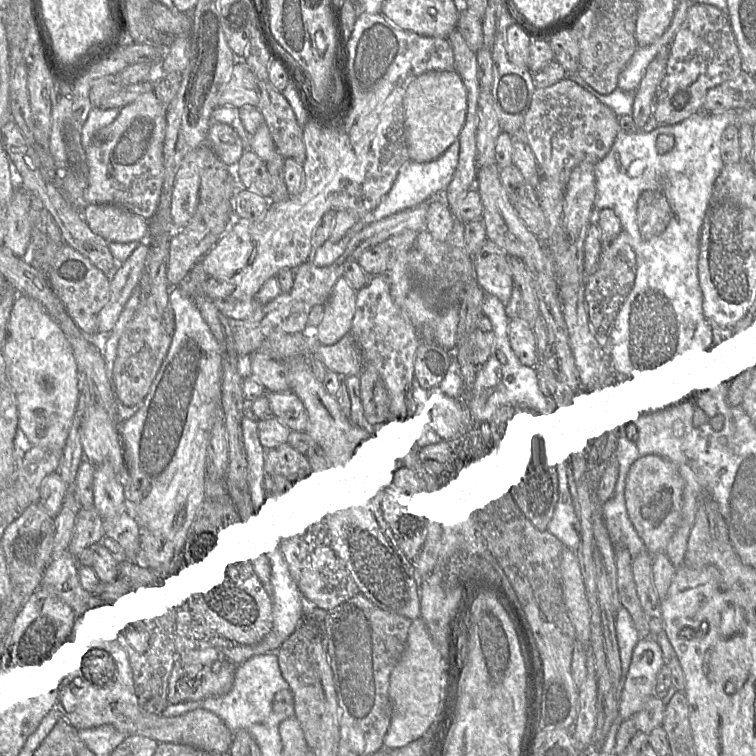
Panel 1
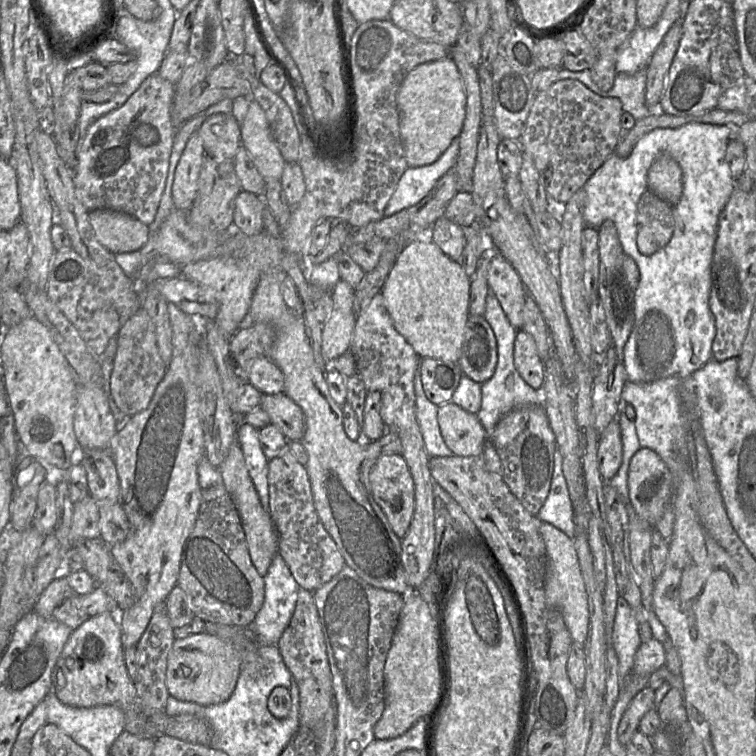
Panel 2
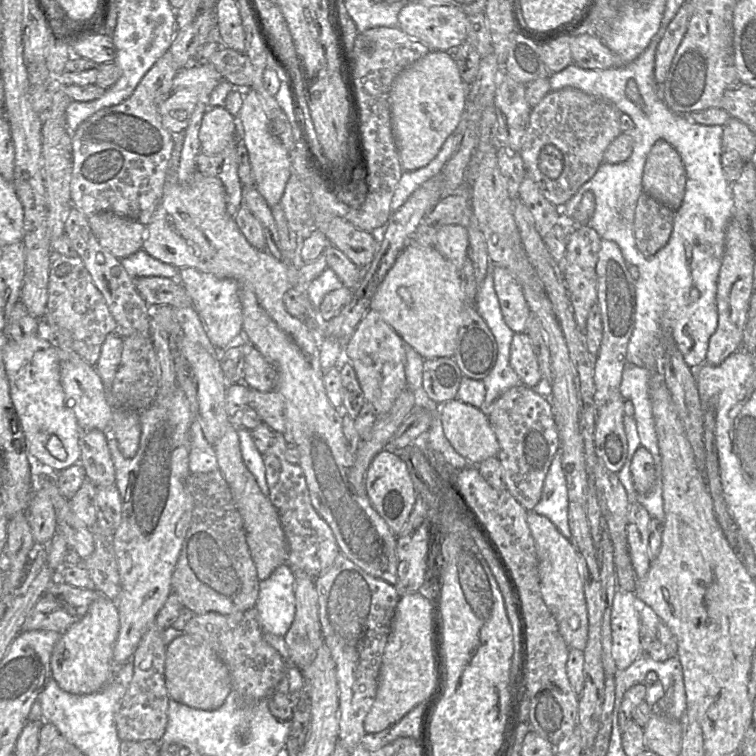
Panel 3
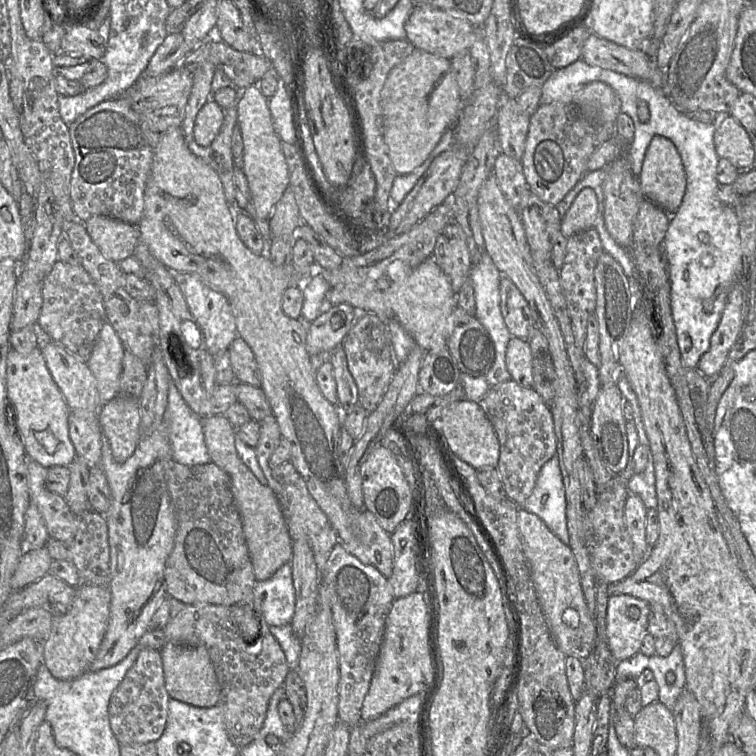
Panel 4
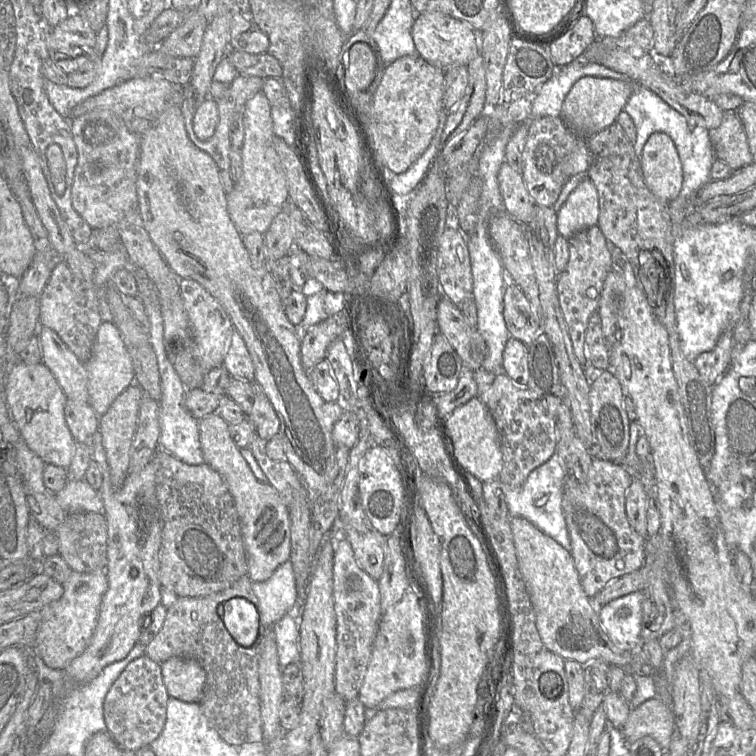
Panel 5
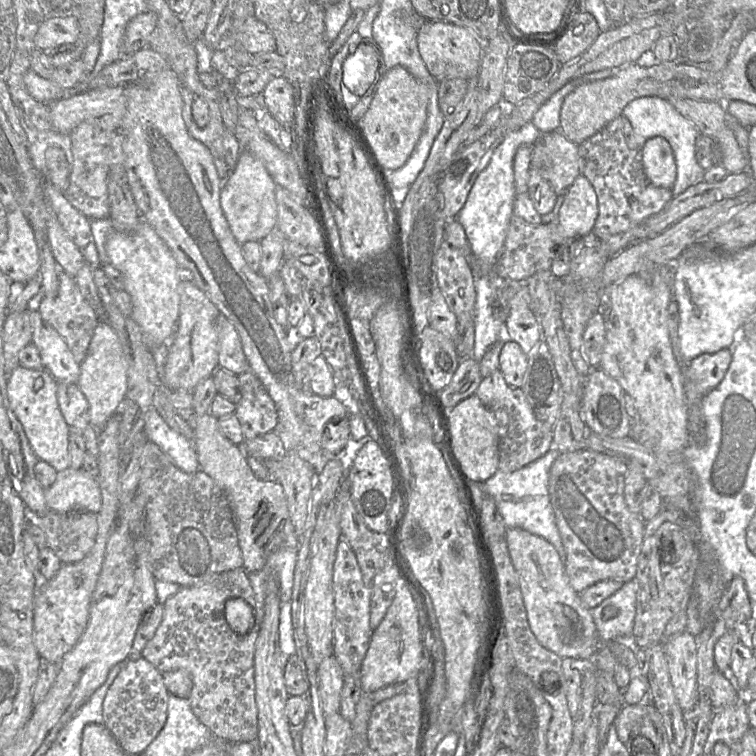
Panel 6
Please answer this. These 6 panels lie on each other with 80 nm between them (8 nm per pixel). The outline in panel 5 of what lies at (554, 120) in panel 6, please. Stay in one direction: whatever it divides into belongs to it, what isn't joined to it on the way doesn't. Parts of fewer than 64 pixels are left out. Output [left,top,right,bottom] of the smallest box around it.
[531,61,628,119]

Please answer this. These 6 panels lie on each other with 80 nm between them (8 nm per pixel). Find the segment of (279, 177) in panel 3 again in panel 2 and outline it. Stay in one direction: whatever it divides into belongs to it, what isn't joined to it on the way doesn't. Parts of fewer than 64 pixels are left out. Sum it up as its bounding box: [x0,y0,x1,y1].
[241,99,286,180]

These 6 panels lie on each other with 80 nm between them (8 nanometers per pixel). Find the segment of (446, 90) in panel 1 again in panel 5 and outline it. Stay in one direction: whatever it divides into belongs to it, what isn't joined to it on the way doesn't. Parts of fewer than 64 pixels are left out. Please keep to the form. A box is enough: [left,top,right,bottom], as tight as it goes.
[367,56,445,174]

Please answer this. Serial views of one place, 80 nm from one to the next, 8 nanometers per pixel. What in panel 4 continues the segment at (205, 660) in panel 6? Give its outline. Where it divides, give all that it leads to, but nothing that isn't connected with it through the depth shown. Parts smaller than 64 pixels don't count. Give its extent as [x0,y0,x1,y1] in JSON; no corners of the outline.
[164,592,289,747]

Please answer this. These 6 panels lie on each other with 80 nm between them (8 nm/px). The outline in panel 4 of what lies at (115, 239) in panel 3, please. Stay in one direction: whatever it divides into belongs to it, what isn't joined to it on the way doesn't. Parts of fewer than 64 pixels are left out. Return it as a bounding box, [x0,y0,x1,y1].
[84,216,140,263]

